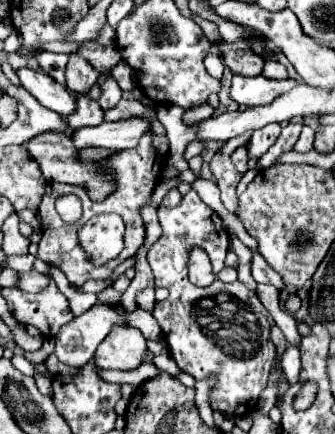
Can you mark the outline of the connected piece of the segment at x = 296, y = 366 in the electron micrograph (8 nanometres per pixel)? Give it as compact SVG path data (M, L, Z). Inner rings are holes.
M288 344L284 356L282 356L282 368L286 372L286 378L290 384L296 384L300 378L300 352L292 344Z

